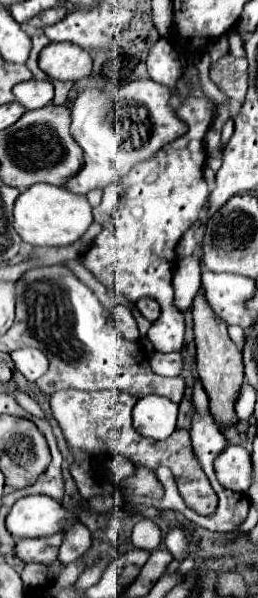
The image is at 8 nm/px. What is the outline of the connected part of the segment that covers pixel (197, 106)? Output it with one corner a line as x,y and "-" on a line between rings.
180,78
178,90
186,100
176,114
188,124
188,132
166,144
152,160
130,170
130,174
122,180
124,192
110,220
104,222
102,232
94,238
88,252
78,258
96,278
102,276
104,268
110,268
116,274
116,282
112,286
116,294
128,300
140,300
144,296
158,300
162,314
146,334
156,352
180,352
184,344
184,316
172,304
172,268
176,262
174,250
182,234
200,218
210,194
208,184
202,178
202,168
206,162
202,142
214,120
214,106
208,100
190,96
184,78

